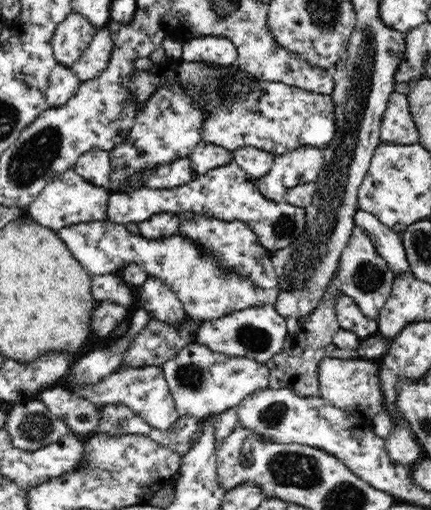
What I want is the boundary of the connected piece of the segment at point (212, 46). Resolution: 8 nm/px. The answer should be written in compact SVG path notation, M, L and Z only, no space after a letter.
M200 36L183 43L181 59L191 62L213 62L230 67L238 61L238 50L230 38Z

